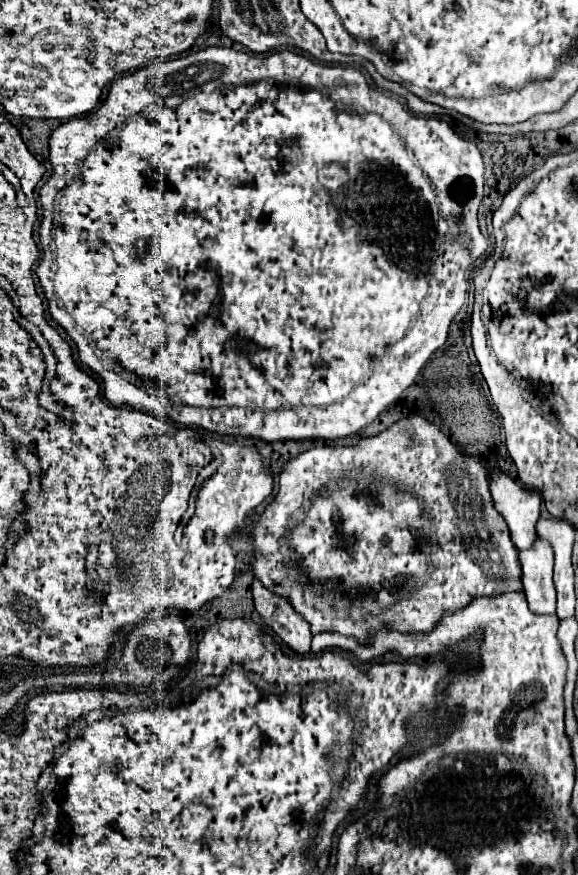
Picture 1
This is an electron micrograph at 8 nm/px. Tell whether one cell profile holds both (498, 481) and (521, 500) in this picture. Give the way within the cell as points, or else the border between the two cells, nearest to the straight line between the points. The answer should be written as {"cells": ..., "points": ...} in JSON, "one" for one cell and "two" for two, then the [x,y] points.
{"cells":"one","points":[[508,493]]}

